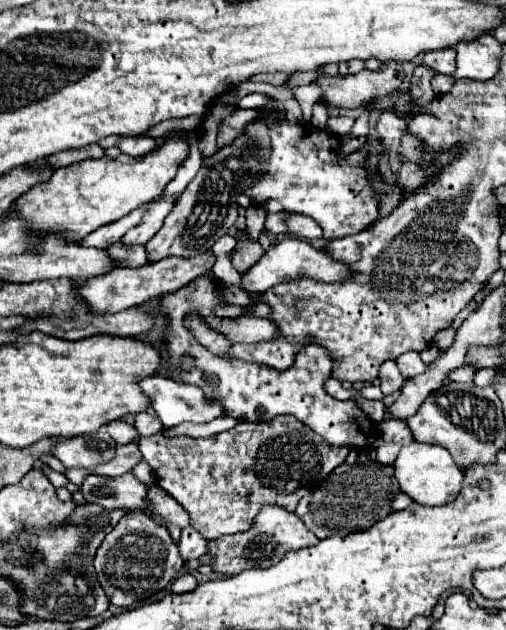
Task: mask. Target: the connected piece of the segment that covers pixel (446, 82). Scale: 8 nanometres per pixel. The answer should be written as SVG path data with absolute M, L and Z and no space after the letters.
M437 74L437 76L431 80L431 86L433 86L433 90L435 90L437 96L449 92L449 90L453 88L453 84L455 84L455 78L453 78L453 76L441 76L441 74Z

